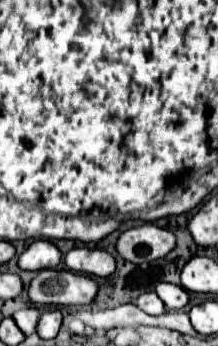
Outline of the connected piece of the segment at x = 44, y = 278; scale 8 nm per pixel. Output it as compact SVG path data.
M44 269L28 287L32 303L40 305L86 305L92 303L98 291L98 283L86 275Z

